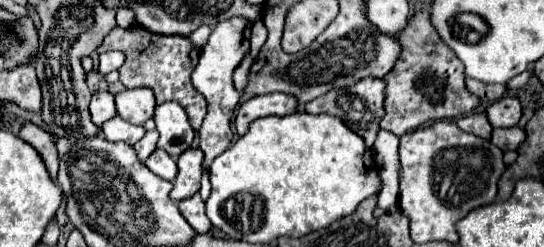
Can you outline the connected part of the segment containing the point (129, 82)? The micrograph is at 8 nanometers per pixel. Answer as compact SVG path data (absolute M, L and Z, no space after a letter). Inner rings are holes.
M133 25L133 27L115 27L99 45L97 55L105 53L105 51L121 51L125 53L125 63L119 67L119 81L127 87L127 89L135 89L135 87L149 87L155 93L157 103L165 103L165 101L177 101L189 115L191 127L197 133L201 127L201 121L205 117L207 105L203 101L203 97L199 97L199 93L195 93L193 85L191 85L191 73L195 69L195 61L199 59L199 53L193 53L193 43L189 37L183 35L155 35L147 29L143 29L141 25Z

